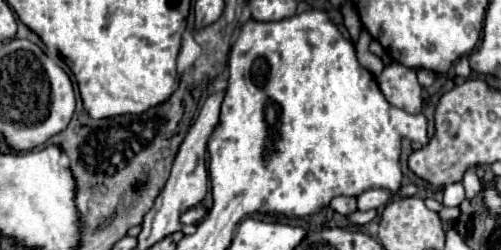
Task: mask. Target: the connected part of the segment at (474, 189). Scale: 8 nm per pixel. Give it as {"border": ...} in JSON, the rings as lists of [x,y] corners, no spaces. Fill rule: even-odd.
{"border":[[[468,170],[468,172],[466,172],[462,184],[464,184],[464,188],[466,188],[466,198],[468,198],[468,200],[472,200],[472,198],[480,192],[480,180],[478,180],[478,176],[476,176],[474,170]]]}

